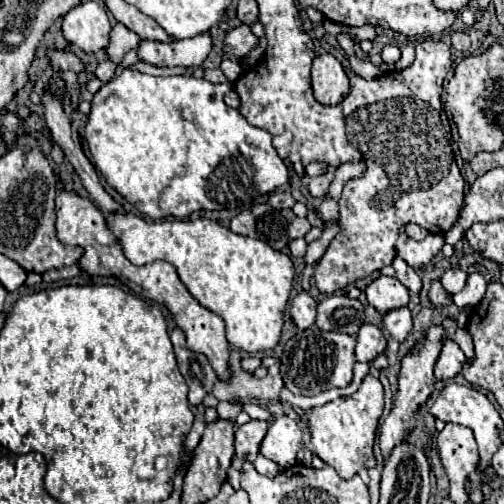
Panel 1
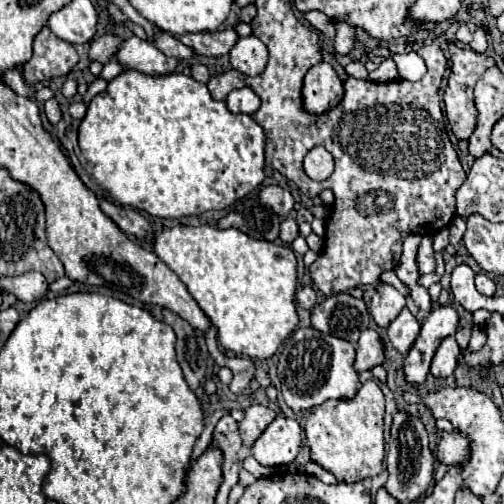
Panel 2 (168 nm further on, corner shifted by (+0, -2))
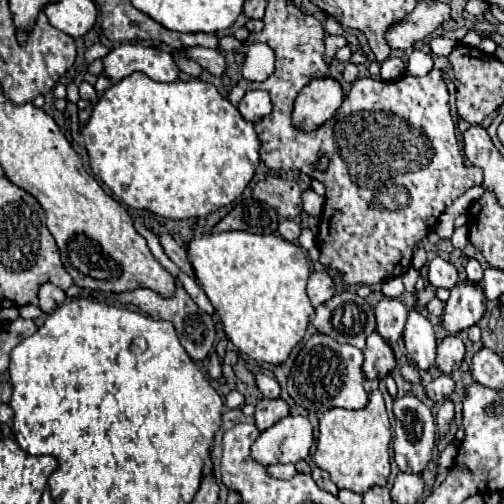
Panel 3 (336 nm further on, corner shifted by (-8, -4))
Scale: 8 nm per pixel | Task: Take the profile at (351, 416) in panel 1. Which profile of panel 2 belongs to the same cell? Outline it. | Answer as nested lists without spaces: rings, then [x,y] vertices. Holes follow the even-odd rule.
[[[366,381],[352,401],[326,401],[316,407],[306,419],[306,441],[310,447],[310,459],[330,471],[338,481],[356,483],[380,475],[384,459],[384,395],[380,387],[374,381]]]

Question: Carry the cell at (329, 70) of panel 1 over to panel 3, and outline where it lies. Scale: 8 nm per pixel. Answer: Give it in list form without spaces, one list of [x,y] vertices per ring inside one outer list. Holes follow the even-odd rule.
[[[312,79],[298,95],[294,103],[292,121],[298,129],[312,131],[324,121],[332,119],[344,101],[342,87],[336,79]]]

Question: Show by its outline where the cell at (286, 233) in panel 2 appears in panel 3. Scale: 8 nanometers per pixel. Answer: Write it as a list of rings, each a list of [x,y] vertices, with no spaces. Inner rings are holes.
[[[282,219],[280,221],[280,227],[278,227],[278,233],[280,237],[284,237],[286,241],[296,241],[302,233],[302,227],[296,223],[296,221],[290,221],[290,219]]]

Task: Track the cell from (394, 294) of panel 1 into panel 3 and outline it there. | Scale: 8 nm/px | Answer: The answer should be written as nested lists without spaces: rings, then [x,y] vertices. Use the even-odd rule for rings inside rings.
[[[384,297],[376,307],[376,331],[386,339],[386,341],[396,341],[402,337],[402,329],[406,323],[408,309],[400,299],[390,299]]]

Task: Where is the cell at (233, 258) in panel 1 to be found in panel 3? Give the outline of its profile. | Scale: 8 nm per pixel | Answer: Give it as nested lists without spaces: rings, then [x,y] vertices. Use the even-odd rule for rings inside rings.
[[[196,233],[188,243],[188,261],[198,285],[222,319],[226,337],[250,359],[284,363],[314,315],[306,295],[310,277],[306,251],[278,235]]]

